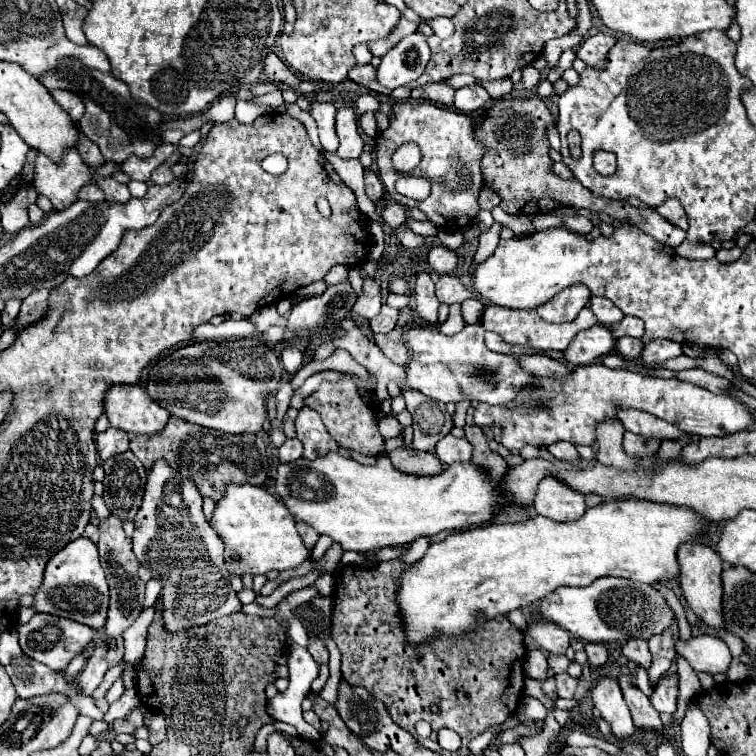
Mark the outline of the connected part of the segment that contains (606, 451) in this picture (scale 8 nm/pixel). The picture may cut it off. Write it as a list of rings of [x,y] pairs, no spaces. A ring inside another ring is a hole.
[[[604,419],[604,423],[598,423],[596,439],[598,439],[598,453],[596,459],[604,465],[616,467],[620,471],[632,471],[636,467],[636,459],[628,457],[622,447],[622,435],[624,425],[620,419]]]

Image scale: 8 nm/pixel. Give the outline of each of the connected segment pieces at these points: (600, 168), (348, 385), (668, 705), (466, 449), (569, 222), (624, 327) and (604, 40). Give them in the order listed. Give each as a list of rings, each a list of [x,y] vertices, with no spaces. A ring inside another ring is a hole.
[[[598,151],[594,154],[593,166],[600,175],[610,175],[614,173],[614,167],[616,167],[616,157],[612,153],[606,153],[606,151]]]
[[[350,377],[340,379],[338,383],[322,383],[316,393],[312,393],[304,405],[310,405],[322,415],[322,421],[326,425],[326,431],[332,435],[332,439],[340,447],[348,447],[354,451],[360,451],[362,455],[380,455],[384,449],[384,439],[378,433],[378,423],[376,423],[376,411],[372,405],[364,403],[360,395],[356,393],[354,381]]]
[[[670,673],[658,681],[650,697],[650,703],[658,713],[672,715],[676,711],[676,697],[678,697],[678,673]]]
[[[446,435],[436,443],[434,453],[444,465],[450,465],[454,461],[470,461],[472,445],[466,439],[456,439],[454,435]]]
[[[572,215],[572,217],[562,217],[562,223],[566,229],[578,233],[578,235],[588,235],[592,229],[594,229],[594,223],[588,219],[588,217],[582,217],[582,215]]]
[[[624,317],[622,321],[618,321],[618,323],[614,323],[614,325],[608,325],[608,329],[614,333],[614,335],[618,335],[618,337],[622,337],[622,335],[628,335],[628,337],[640,337],[644,331],[644,323],[642,321],[638,321],[638,317]]]
[[[594,35],[580,43],[578,59],[582,59],[588,67],[602,71],[606,67],[606,55],[616,45],[616,39],[610,35]]]

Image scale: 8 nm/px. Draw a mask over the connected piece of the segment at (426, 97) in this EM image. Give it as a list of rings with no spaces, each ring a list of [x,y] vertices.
[[[430,83],[426,87],[414,89],[412,91],[412,99],[416,101],[432,101],[432,103],[444,103],[446,107],[450,107],[454,103],[454,87],[450,87],[448,83]]]

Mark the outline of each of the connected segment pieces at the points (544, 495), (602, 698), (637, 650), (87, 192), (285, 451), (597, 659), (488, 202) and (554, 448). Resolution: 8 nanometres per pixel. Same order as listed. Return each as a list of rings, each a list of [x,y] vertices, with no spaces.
[[[548,477],[540,481],[534,509],[538,515],[550,517],[554,521],[576,521],[584,515],[584,497],[564,483]]]
[[[610,677],[600,679],[598,685],[592,689],[592,703],[600,711],[602,719],[610,725],[612,735],[616,739],[632,737],[634,733],[632,717],[616,679],[610,679]]]
[[[628,641],[624,645],[624,655],[630,661],[642,665],[644,669],[650,667],[650,651],[648,651],[648,643],[646,641]]]
[[[86,185],[86,187],[82,187],[82,191],[80,191],[80,199],[102,201],[102,199],[104,199],[104,193],[102,193],[102,189],[96,187],[96,185]]]
[[[288,439],[282,447],[280,447],[280,453],[278,453],[278,459],[284,461],[284,463],[292,463],[296,459],[302,457],[302,443],[298,439]]]
[[[586,643],[586,655],[588,655],[588,665],[592,667],[602,667],[608,661],[608,651],[604,645],[598,643]]]
[[[486,183],[484,189],[482,189],[482,193],[480,193],[480,207],[482,207],[482,209],[492,209],[492,207],[496,207],[498,203],[500,203],[500,195]]]
[[[560,441],[560,443],[552,443],[546,447],[556,459],[564,459],[564,461],[578,461],[578,451],[572,443],[568,441]]]

